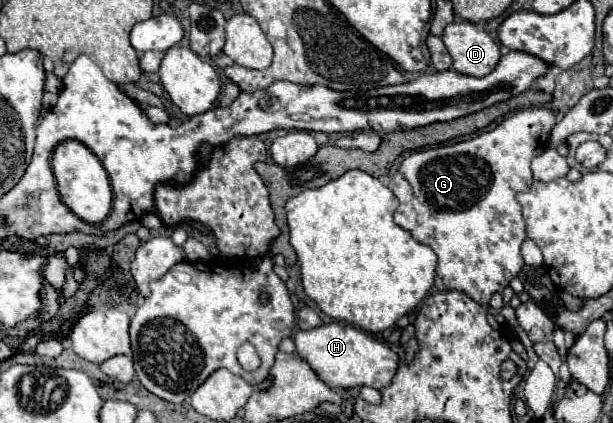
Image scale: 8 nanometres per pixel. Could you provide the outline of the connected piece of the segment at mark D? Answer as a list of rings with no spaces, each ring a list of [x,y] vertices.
[[[456,19],[444,29],[442,41],[452,55],[454,69],[464,75],[484,77],[500,61],[500,47],[486,31],[478,29],[470,21]]]

